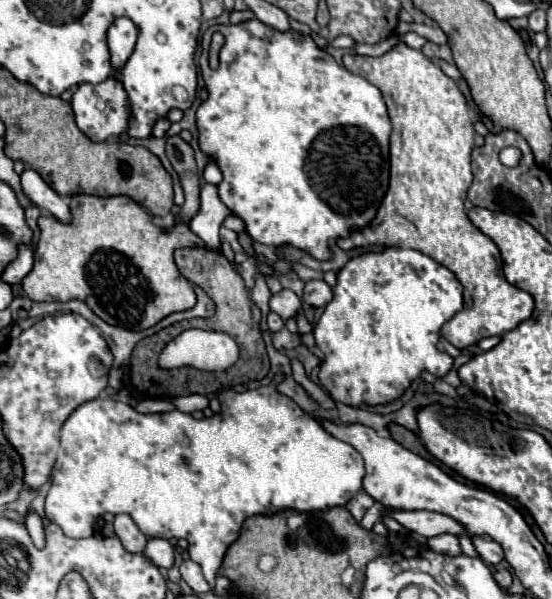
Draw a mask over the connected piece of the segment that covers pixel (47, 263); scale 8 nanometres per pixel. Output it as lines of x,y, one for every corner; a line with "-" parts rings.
188,178
188,182
182,182
182,188
186,200
180,210
180,216
176,218
176,224
172,226
172,232
162,232
162,228
154,226
151,215
128,196
98,198
88,194
76,194
72,196
70,202
70,210
72,210
70,224
62,224
52,216
40,216
38,218
40,240
34,252
34,266
28,272
28,276
22,280
22,290
26,286
26,296
34,302
54,302
54,300
68,302
74,298
82,300
90,306
90,310
98,318
126,330
146,330
172,312
190,310
196,304
196,294
192,290
192,284
184,276
180,276
172,254
176,248
182,246
206,246
186,226
188,218
196,214
200,206
198,202
200,178
198,180

